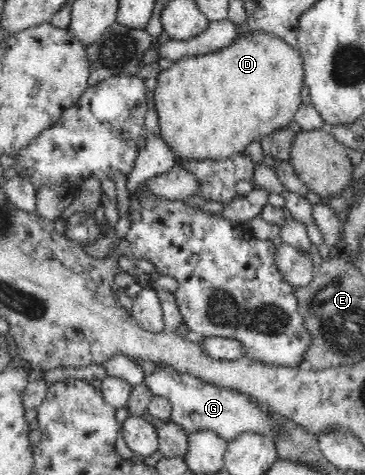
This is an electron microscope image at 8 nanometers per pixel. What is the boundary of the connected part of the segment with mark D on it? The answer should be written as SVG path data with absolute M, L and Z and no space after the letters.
M251 31L251 34L238 33L238 39L230 47L173 62L169 68L161 70L157 79L153 102L159 117L159 134L166 145L181 161L218 161L243 153L252 141L260 141L265 135L288 127L301 104L304 66L297 47L269 33Z

